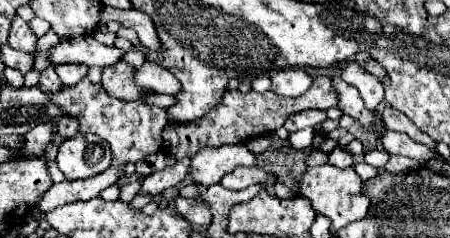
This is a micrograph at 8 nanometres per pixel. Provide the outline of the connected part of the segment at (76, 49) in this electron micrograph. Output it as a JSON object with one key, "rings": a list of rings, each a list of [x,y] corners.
{"rings":[[[92,36],[86,38],[68,38],[60,40],[48,52],[48,62],[52,66],[58,64],[86,64],[86,66],[112,66],[124,56],[124,50],[116,46],[104,46]]]}

